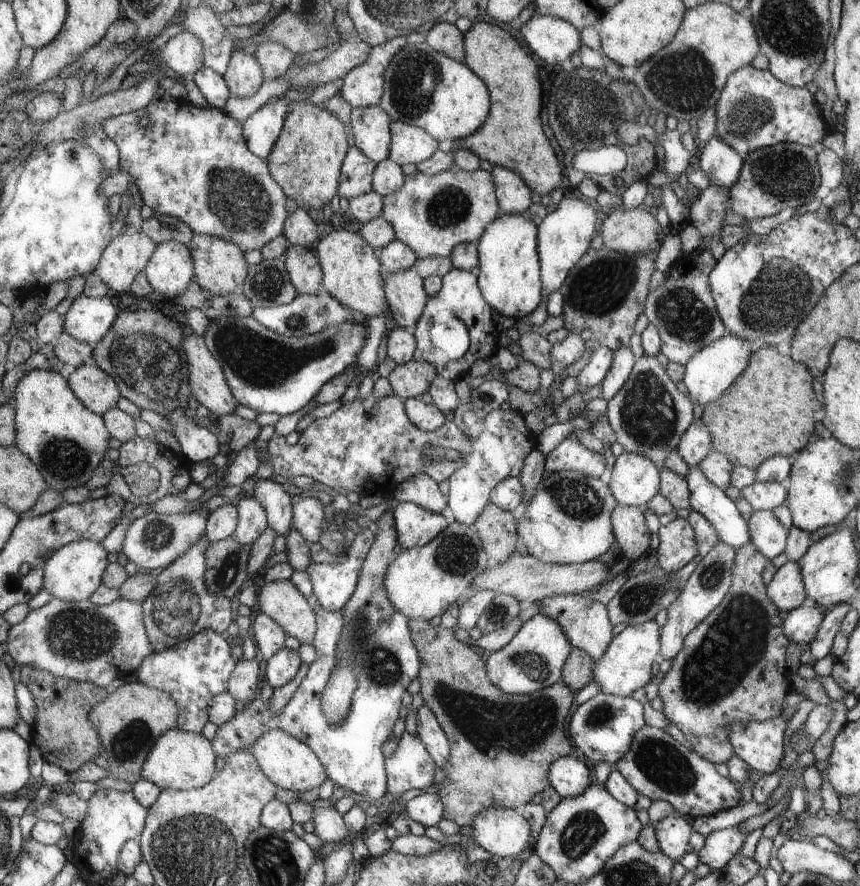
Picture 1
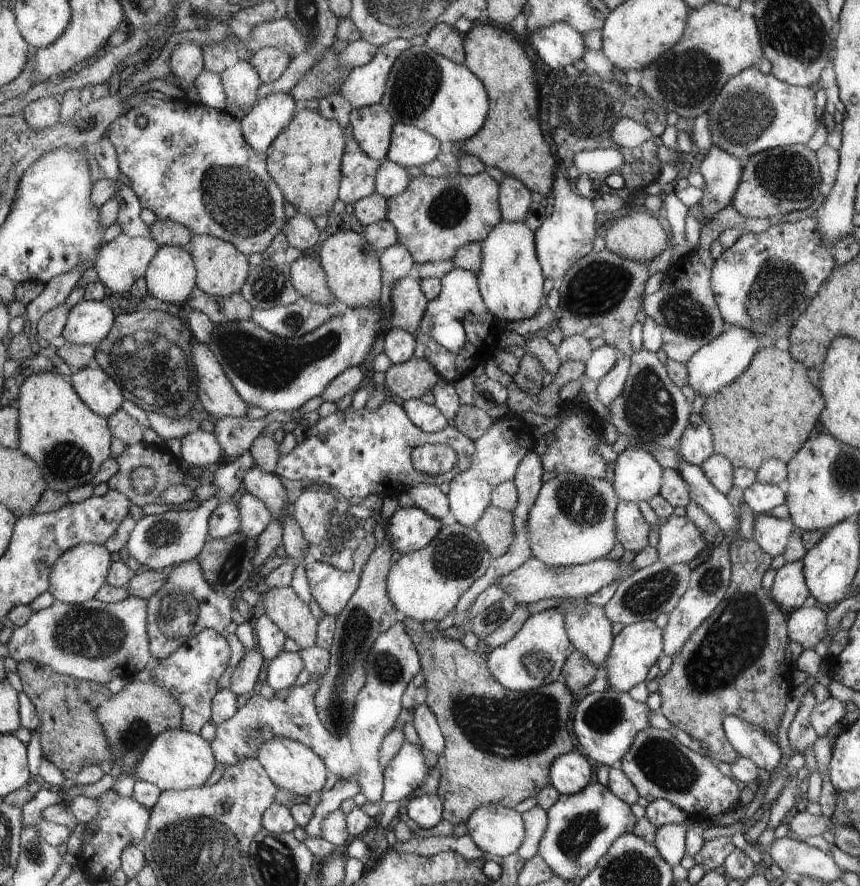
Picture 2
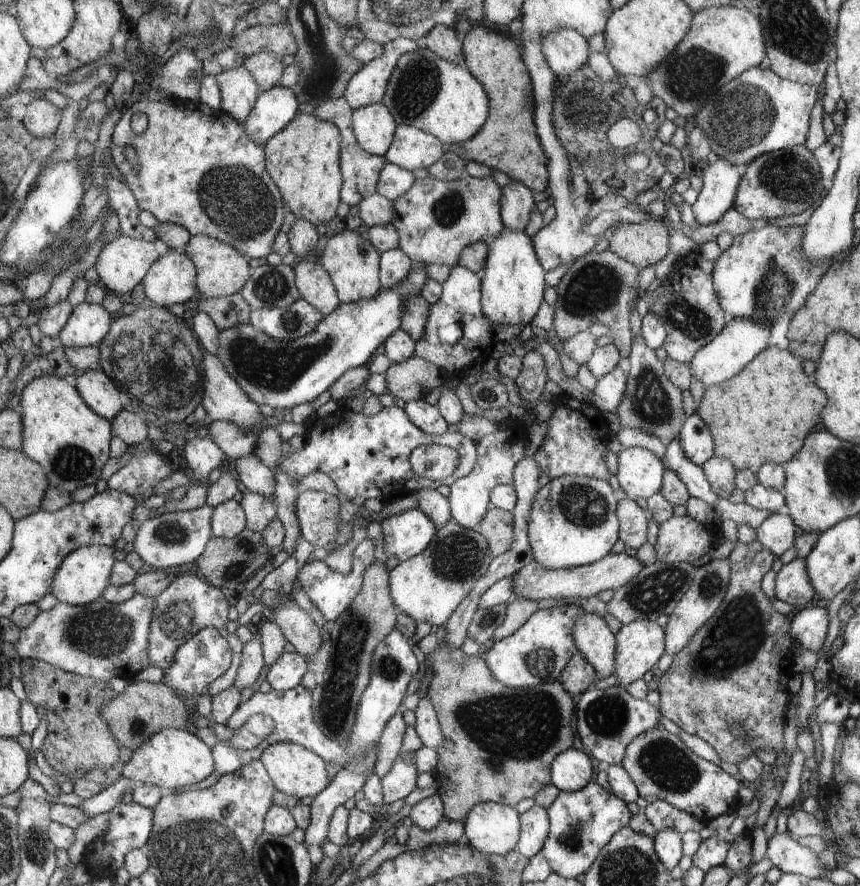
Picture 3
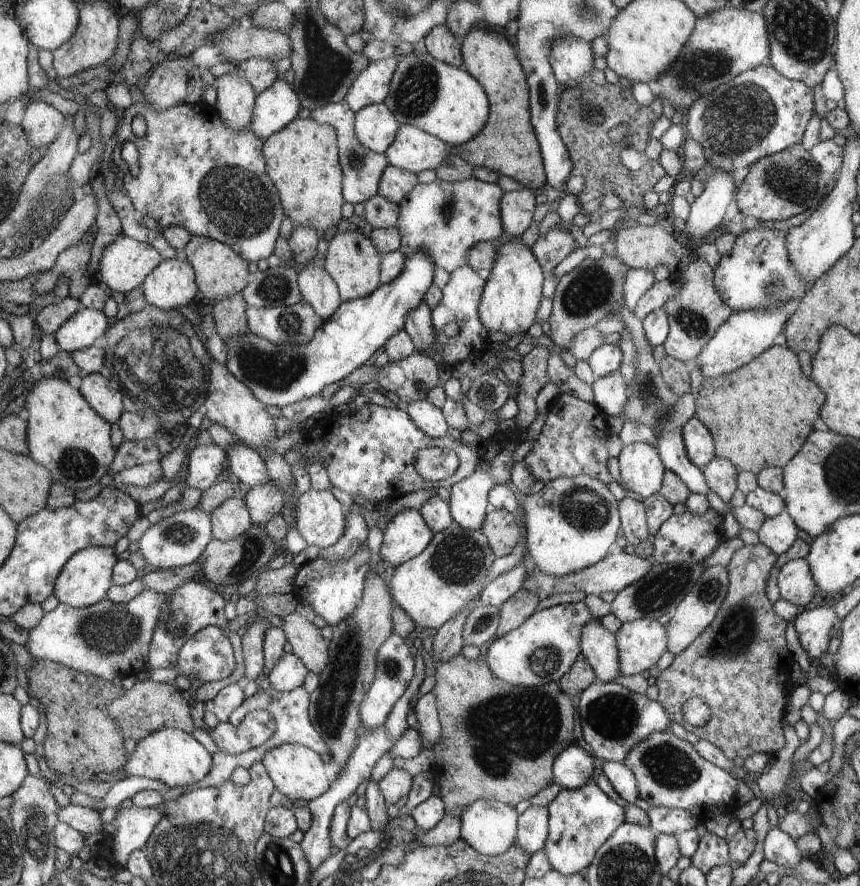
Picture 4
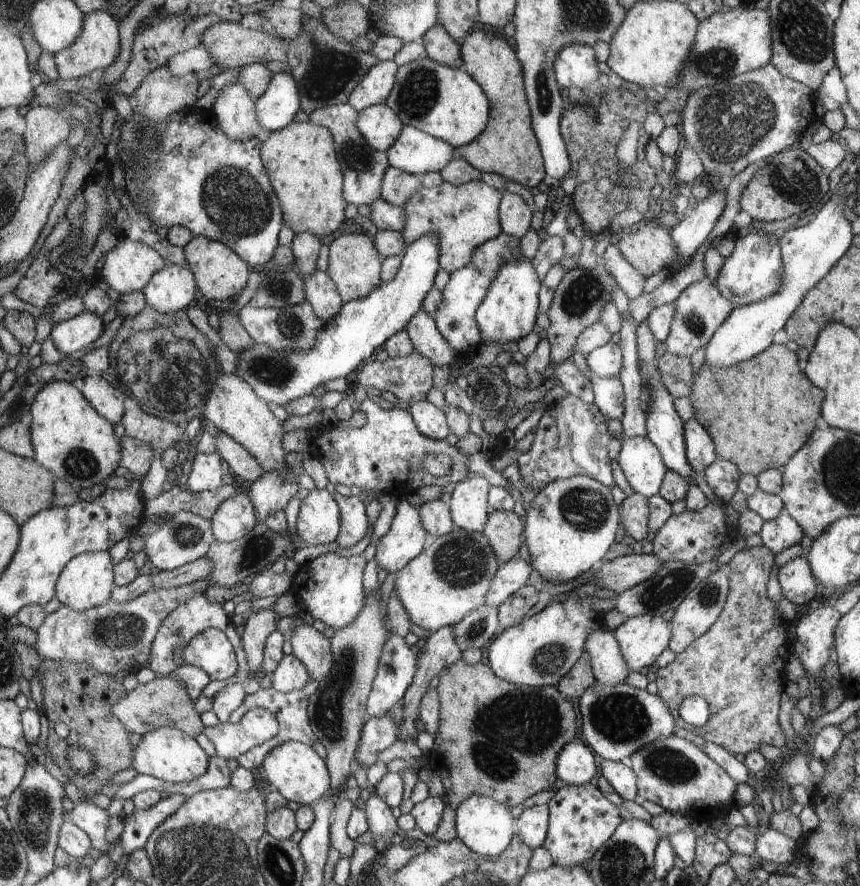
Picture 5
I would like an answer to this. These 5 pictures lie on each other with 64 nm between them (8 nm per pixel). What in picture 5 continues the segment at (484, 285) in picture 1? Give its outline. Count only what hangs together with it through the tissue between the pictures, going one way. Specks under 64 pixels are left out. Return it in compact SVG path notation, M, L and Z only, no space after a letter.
M520 255L516 260L502 264L502 270L498 270L496 278L492 280L489 295L478 307L476 314L478 328L482 333L482 344L489 345L493 342L499 345L518 342L534 328L534 320L539 313L538 292L542 286L542 278L538 276L537 267L533 261L526 260Z

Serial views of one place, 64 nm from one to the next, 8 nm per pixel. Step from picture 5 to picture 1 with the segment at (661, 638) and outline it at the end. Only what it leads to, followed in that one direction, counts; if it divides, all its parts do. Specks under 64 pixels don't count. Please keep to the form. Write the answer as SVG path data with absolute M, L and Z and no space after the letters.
M654 618L628 625L613 638L605 655L594 663L594 680L600 690L624 698L646 686L652 680L652 666L656 654L660 652L660 642L660 626L654 622Z

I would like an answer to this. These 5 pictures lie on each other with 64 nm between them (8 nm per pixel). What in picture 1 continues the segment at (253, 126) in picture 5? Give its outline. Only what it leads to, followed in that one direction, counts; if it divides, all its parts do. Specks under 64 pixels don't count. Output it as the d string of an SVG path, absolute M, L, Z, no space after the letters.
M241 44L232 51L228 68L223 76L229 85L230 96L238 98L252 98L265 81L260 62L254 55L243 52Z

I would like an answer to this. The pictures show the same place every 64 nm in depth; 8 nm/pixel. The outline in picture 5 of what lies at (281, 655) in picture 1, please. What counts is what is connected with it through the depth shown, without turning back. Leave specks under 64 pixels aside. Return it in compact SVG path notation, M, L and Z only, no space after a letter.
M292 654L284 655L270 677L272 687L281 693L302 690L311 678L304 664Z

